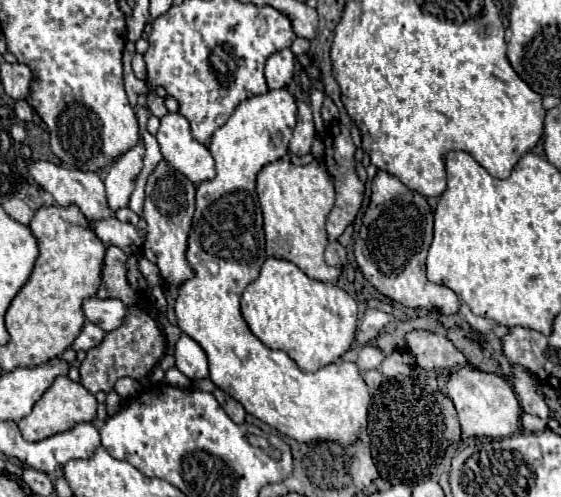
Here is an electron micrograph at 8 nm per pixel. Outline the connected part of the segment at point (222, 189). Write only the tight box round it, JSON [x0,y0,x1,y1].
[174,90,370,444]

